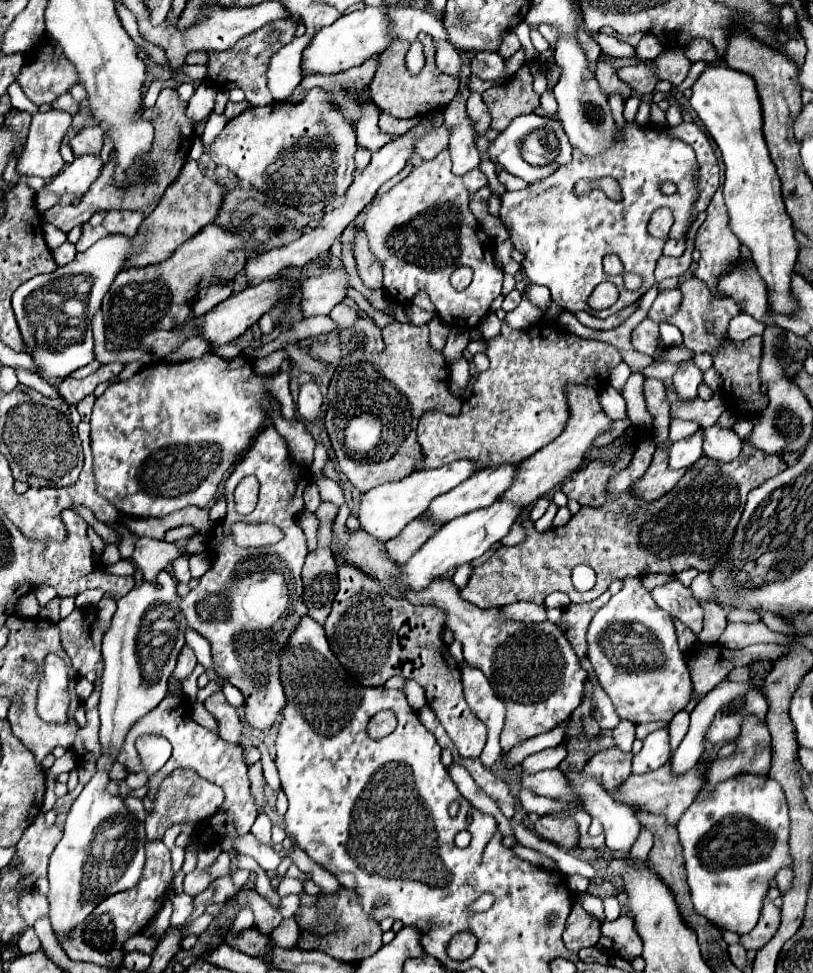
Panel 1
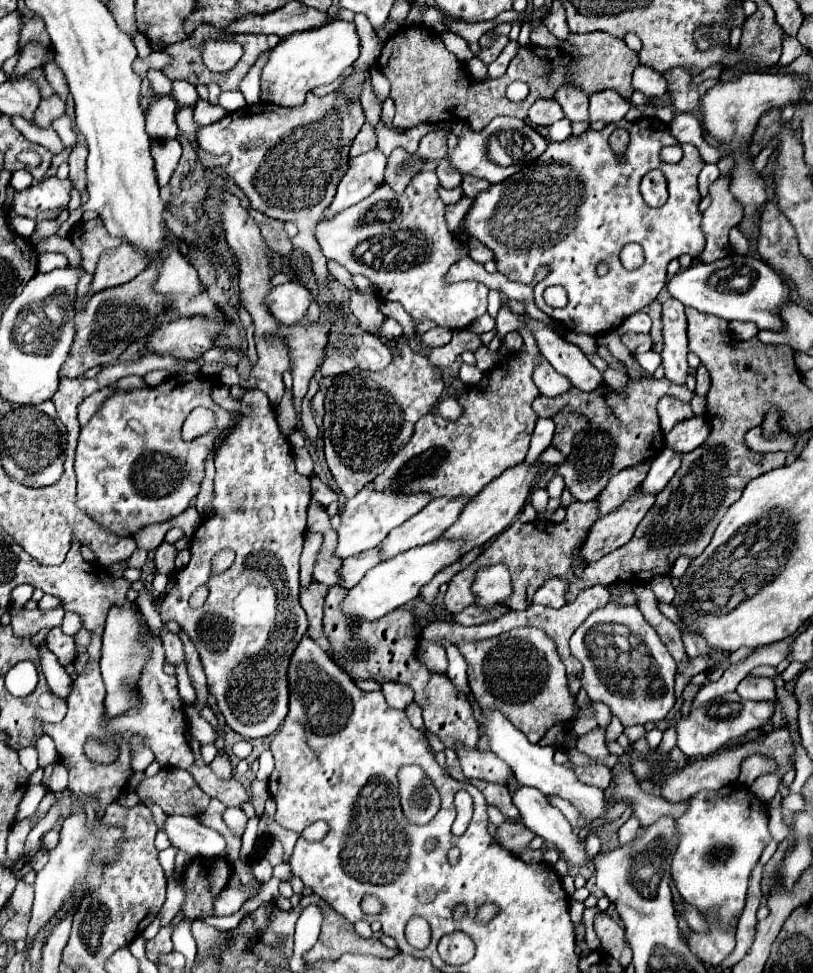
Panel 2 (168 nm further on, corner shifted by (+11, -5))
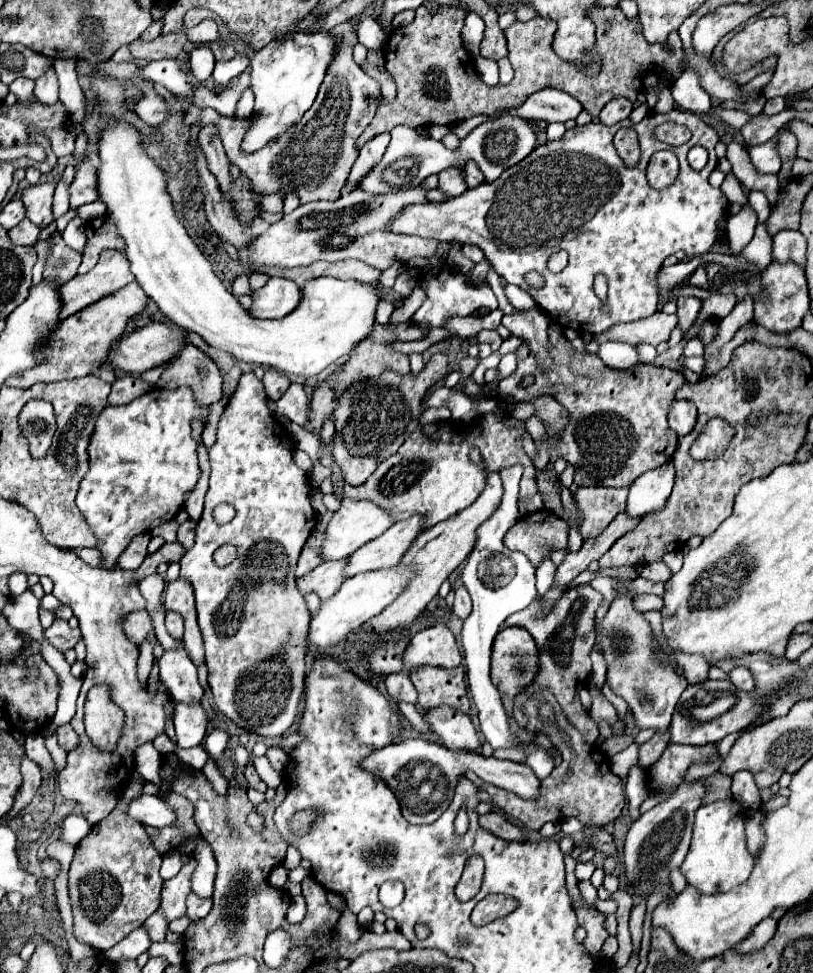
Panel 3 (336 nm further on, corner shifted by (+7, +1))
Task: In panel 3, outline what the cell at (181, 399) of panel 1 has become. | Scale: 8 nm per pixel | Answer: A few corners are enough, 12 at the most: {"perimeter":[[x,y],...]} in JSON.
{"perimeter":[[191,389],[107,407],[77,507],[113,569],[199,479]]}

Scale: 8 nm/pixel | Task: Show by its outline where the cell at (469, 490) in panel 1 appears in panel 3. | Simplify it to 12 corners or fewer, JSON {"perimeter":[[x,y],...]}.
{"perimeter":[[409,517],[357,549],[345,577],[393,567],[421,533]]}

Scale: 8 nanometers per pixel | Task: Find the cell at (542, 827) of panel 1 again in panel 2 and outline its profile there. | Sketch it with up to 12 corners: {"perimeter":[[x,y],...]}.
{"perimeter":[[507,821],[497,829],[497,843],[527,855],[535,835],[523,823]]}

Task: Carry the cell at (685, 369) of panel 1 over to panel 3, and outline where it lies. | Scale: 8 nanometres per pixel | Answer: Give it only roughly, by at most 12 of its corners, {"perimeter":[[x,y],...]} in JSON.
{"perimeter":[[697,297],[677,299],[679,325],[689,331],[701,301]]}

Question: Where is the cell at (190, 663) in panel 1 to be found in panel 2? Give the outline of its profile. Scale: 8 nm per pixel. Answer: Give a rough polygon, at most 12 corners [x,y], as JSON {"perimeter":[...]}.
{"perimeter":[[179,635],[161,637],[169,665],[185,663],[185,651]]}

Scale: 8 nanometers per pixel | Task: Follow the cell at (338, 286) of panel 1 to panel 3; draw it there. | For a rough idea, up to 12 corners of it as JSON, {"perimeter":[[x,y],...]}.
{"perimeter":[[271,277],[253,291],[251,317],[281,319],[297,307],[301,289]]}

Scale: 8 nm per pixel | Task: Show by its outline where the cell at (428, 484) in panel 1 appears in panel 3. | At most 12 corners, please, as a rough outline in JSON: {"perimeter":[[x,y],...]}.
{"perimeter":[[345,497],[325,529],[321,557],[345,559],[393,519]]}

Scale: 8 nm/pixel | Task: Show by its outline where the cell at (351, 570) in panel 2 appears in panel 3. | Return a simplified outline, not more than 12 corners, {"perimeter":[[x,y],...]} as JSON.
{"perimeter":[[347,559],[325,561],[297,589],[329,599],[345,581]]}

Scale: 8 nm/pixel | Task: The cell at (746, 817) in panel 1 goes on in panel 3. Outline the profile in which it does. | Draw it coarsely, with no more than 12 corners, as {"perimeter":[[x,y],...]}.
{"perimeter":[[697,809],[681,873],[701,893],[745,883],[745,811]]}

